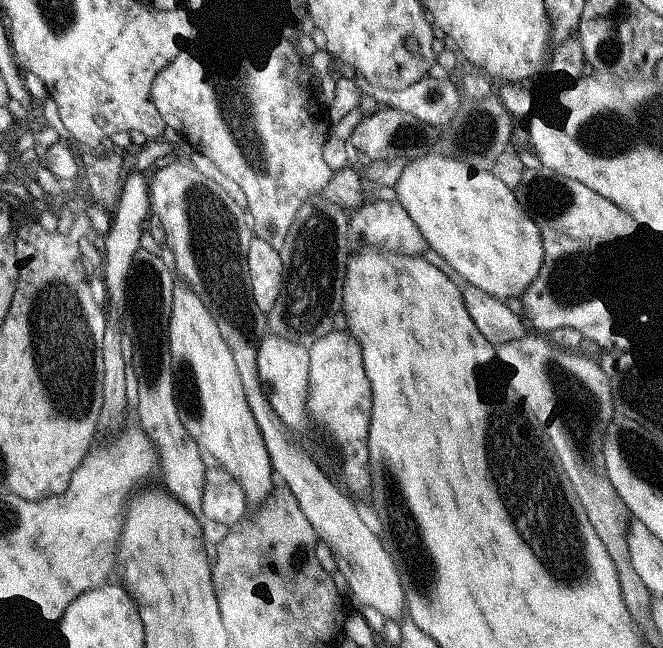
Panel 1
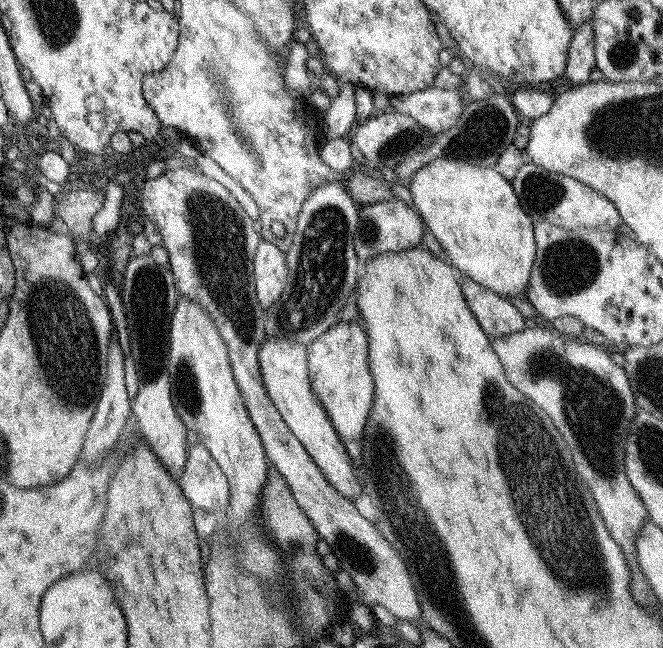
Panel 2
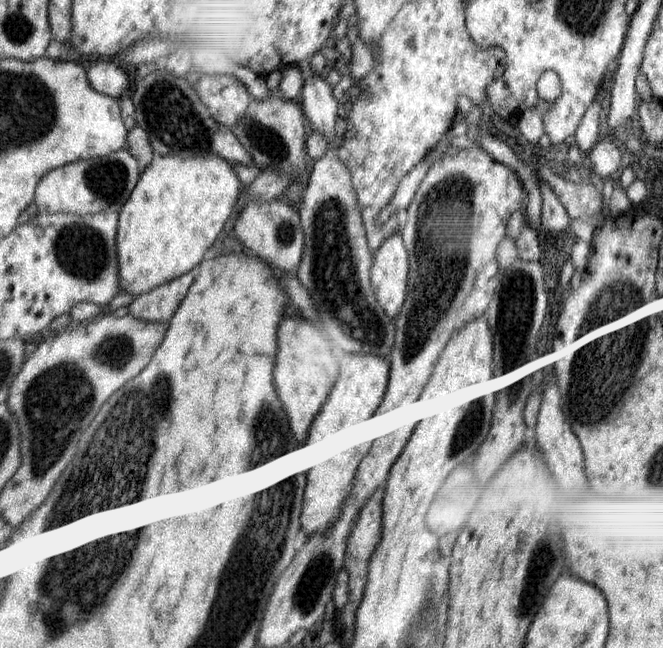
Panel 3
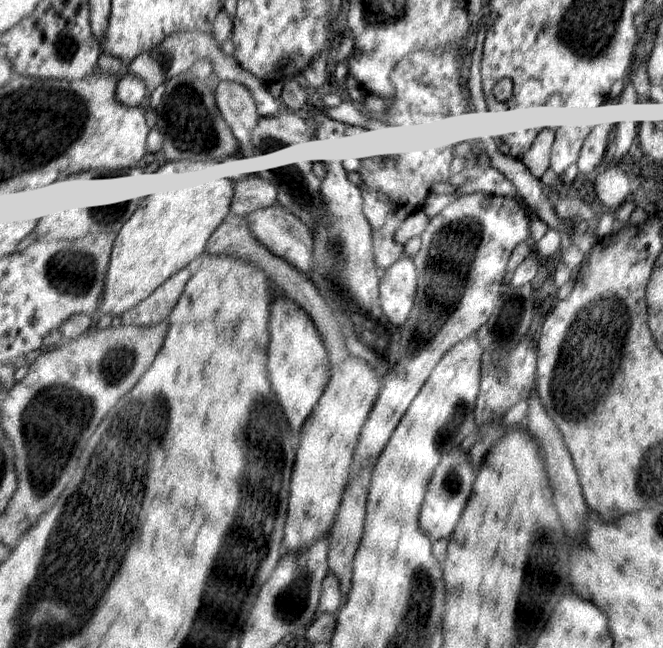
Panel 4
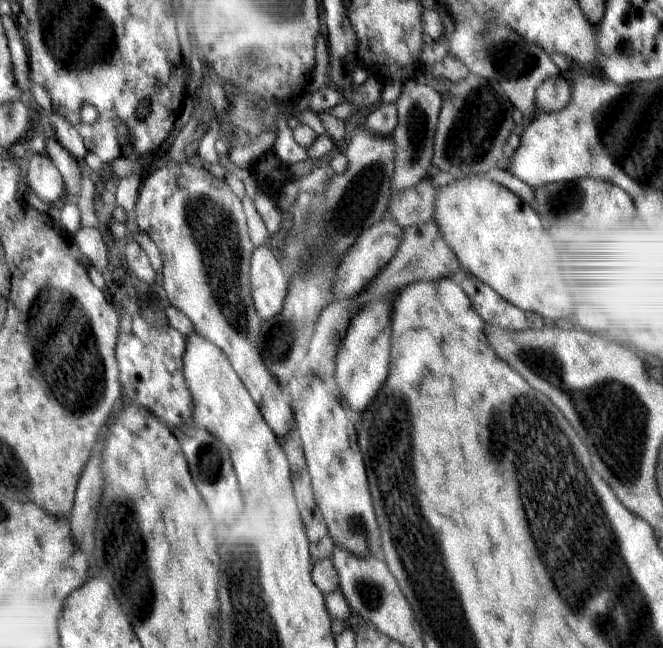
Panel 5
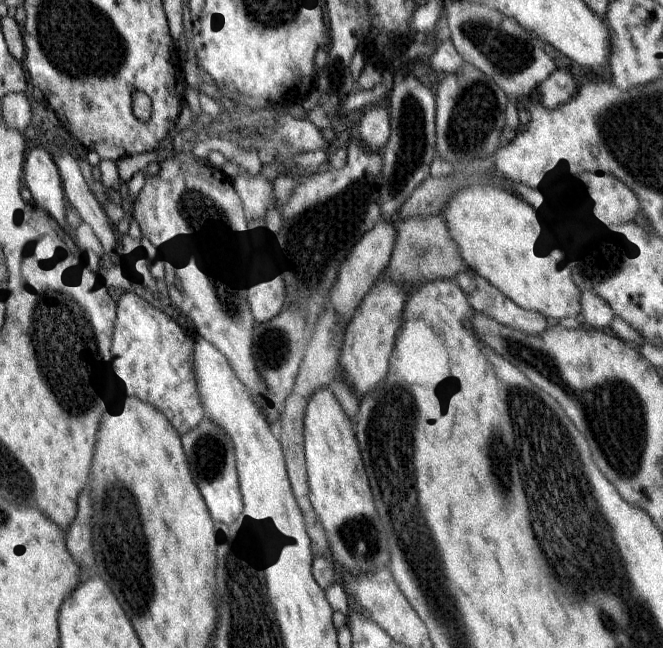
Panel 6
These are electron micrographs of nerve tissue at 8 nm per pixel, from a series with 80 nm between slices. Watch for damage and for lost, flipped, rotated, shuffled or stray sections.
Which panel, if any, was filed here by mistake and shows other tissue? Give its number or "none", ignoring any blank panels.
none

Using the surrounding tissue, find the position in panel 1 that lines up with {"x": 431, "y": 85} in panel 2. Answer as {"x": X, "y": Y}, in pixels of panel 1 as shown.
{"x": 425, "y": 77}

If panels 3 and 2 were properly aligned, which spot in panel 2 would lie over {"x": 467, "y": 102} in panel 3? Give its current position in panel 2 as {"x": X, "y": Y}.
{"x": 184, "y": 126}

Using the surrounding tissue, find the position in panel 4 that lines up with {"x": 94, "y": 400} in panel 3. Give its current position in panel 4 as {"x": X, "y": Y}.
{"x": 96, "y": 416}

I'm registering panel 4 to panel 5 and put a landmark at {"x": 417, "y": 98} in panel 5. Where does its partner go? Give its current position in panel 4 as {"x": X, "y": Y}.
{"x": 242, "y": 90}

